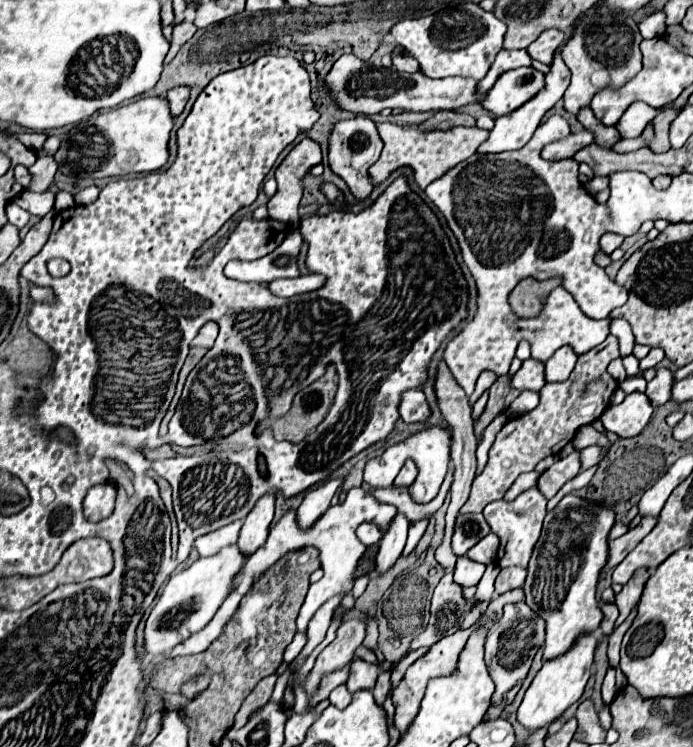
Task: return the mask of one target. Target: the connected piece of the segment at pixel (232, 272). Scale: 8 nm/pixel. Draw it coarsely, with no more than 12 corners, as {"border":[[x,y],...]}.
{"border":[[292,230],[270,254],[230,260],[224,274],[268,284],[298,276],[302,236]]}

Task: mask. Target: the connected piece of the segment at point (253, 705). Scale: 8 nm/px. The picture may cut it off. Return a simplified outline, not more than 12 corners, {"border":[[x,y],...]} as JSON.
{"border":[[277,674],[268,676],[242,702],[234,728],[242,728],[252,710],[270,700]]}

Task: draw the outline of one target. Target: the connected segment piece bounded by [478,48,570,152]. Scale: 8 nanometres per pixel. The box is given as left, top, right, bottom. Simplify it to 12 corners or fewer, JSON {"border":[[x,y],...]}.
{"border":[[560,48],[546,86],[520,110],[496,118],[478,152],[522,148],[564,96],[570,72]]}

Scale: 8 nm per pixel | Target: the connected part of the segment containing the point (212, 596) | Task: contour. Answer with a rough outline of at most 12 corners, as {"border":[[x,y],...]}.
{"border":[[238,546],[174,574],[146,626],[146,656],[200,632],[244,564]]}

